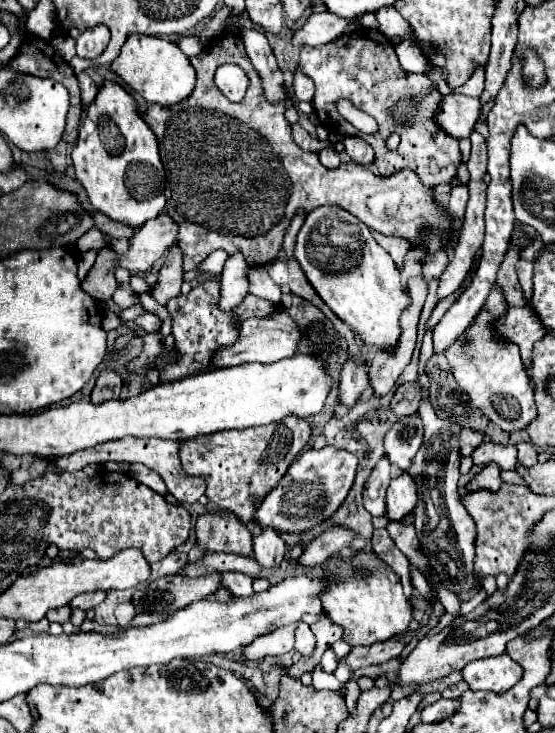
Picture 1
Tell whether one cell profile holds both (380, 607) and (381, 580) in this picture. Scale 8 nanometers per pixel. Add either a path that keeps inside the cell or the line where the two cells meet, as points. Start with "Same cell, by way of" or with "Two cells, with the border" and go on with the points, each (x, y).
Same cell, by way of (377, 592)

